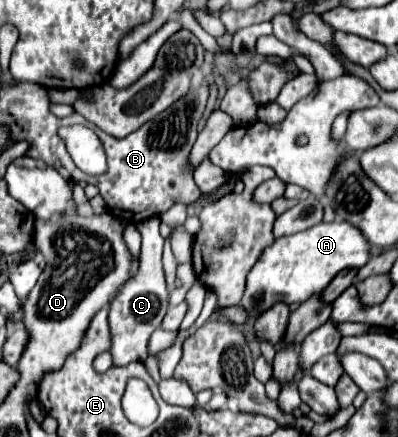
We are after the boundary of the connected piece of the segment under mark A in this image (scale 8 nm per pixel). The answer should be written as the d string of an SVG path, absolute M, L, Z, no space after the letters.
M345 221L319 223L307 231L275 239L275 243L259 255L257 263L247 275L247 285L241 299L241 307L247 313L247 323L253 325L257 317L275 303L303 303L309 299L309 295L323 291L341 269L359 269L365 265L369 259L367 251L369 243L365 237L361 237L361 231L353 229L353 225Z

